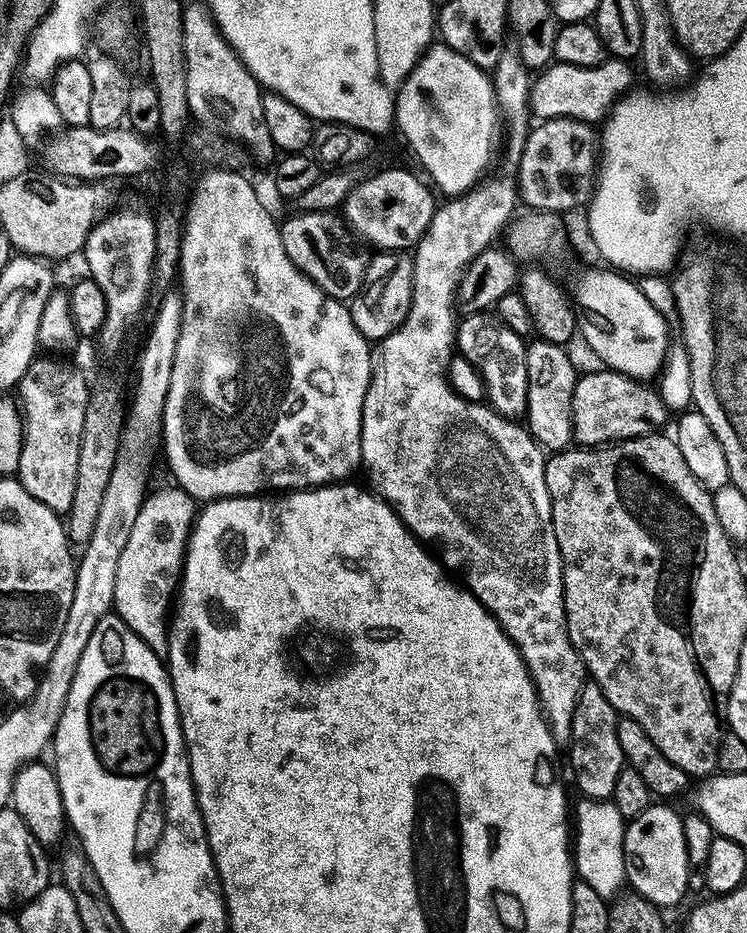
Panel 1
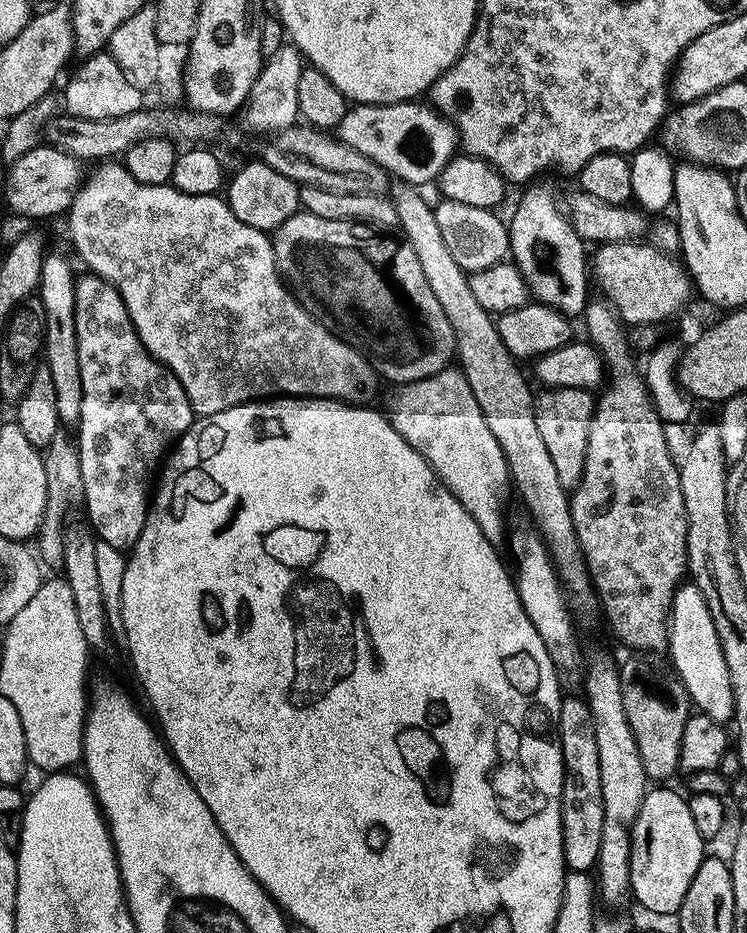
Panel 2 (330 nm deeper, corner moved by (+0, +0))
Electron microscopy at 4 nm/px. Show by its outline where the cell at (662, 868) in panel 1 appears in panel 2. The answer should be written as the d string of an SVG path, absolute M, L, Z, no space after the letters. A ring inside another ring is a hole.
M656 786L644 793L642 810L638 814L636 824L632 828L632 857L630 858L630 882L632 883L631 895L637 900L642 907L648 912L661 912L662 915L668 916L679 913L682 906L682 898L686 898L686 890L690 890L690 882L694 882L694 874L698 874L698 866L703 862L706 855L706 842L698 834L698 829L694 826L694 818L690 818L690 806L687 799L676 792L671 792L668 786Z

